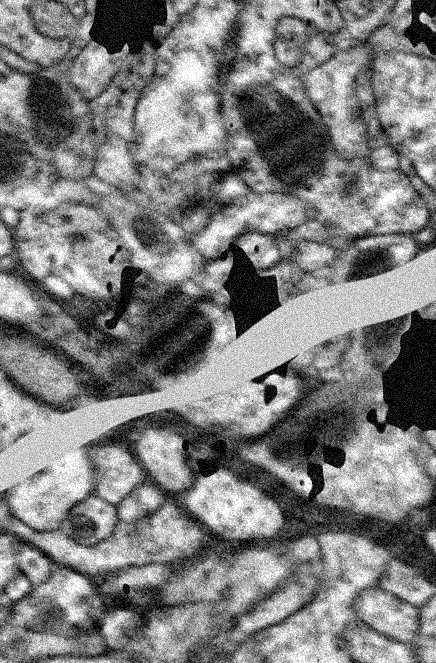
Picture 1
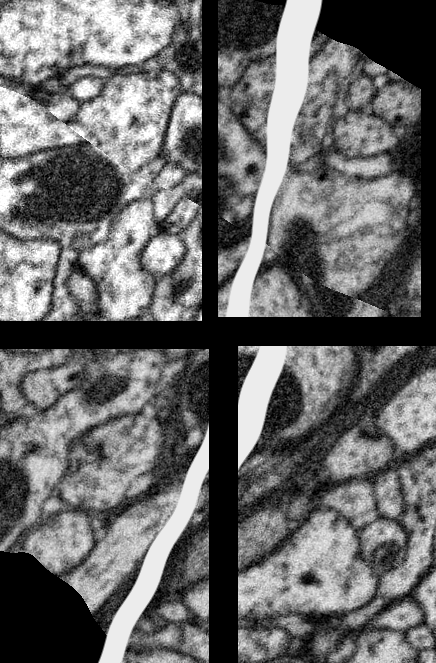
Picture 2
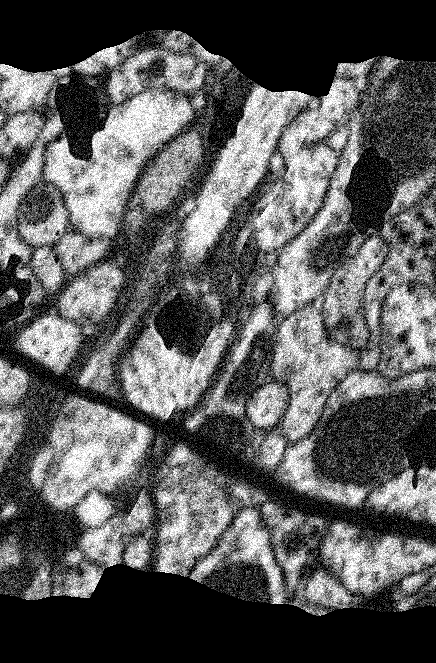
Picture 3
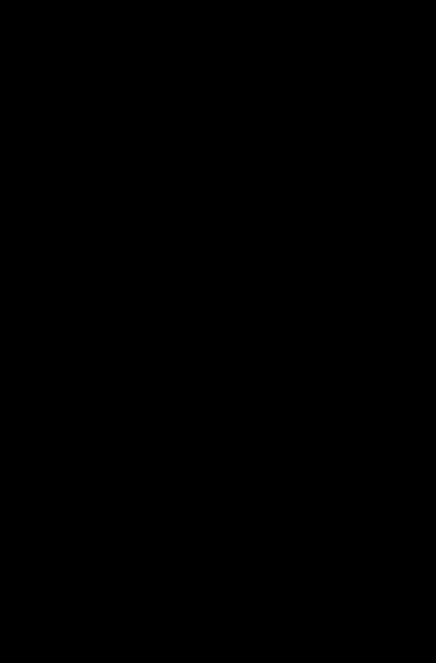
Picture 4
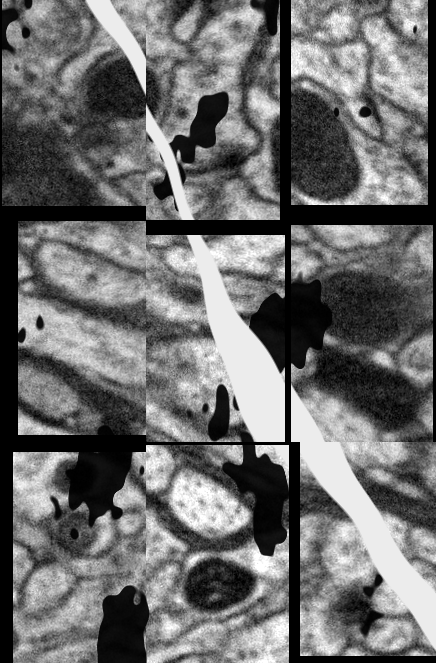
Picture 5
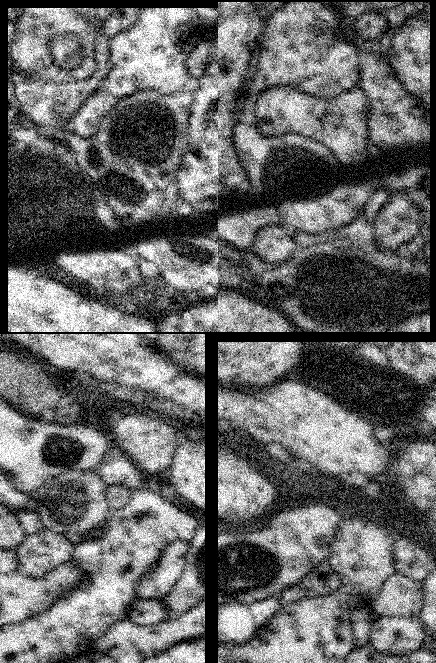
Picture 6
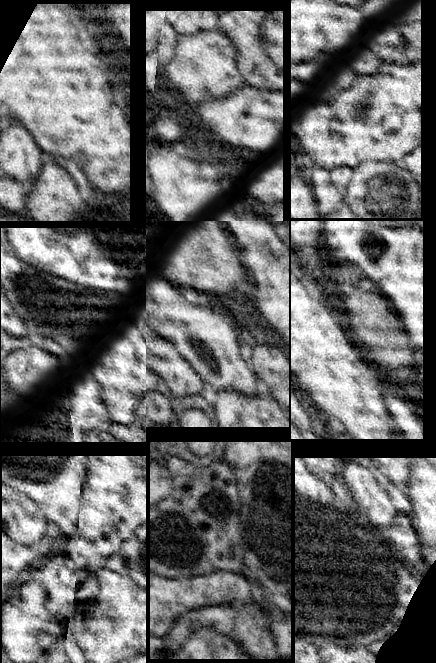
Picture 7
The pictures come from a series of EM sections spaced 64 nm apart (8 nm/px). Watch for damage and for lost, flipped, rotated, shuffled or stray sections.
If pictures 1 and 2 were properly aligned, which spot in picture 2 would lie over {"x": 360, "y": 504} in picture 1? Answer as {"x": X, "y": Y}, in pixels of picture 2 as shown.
{"x": 391, "y": 244}

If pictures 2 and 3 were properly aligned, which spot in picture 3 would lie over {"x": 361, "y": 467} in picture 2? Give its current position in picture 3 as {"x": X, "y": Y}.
{"x": 84, "y": 285}

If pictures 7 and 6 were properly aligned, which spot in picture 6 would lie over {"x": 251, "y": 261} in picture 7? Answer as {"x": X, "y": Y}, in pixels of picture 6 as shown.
{"x": 169, "y": 356}

